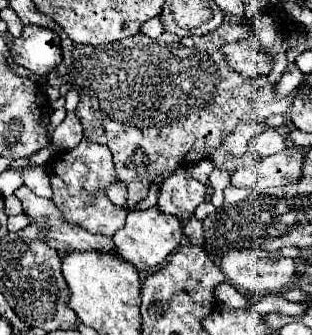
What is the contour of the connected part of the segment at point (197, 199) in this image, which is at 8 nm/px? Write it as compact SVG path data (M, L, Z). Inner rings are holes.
M179 168L177 174L163 180L159 210L177 218L191 218L195 208L205 200L205 186L189 176L185 168Z

